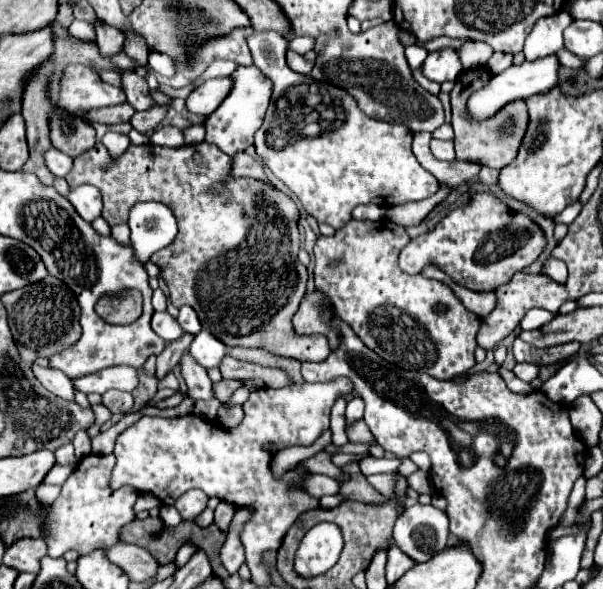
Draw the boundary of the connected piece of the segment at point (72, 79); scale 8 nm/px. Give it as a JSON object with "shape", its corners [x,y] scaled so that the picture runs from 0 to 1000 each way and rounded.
{"shape":[[[116,110],[103,131],[96,182],[109,188],[153,188],[159,182],[182,182],[206,171],[206,154],[172,141],[166,127],[146,114]]]}

